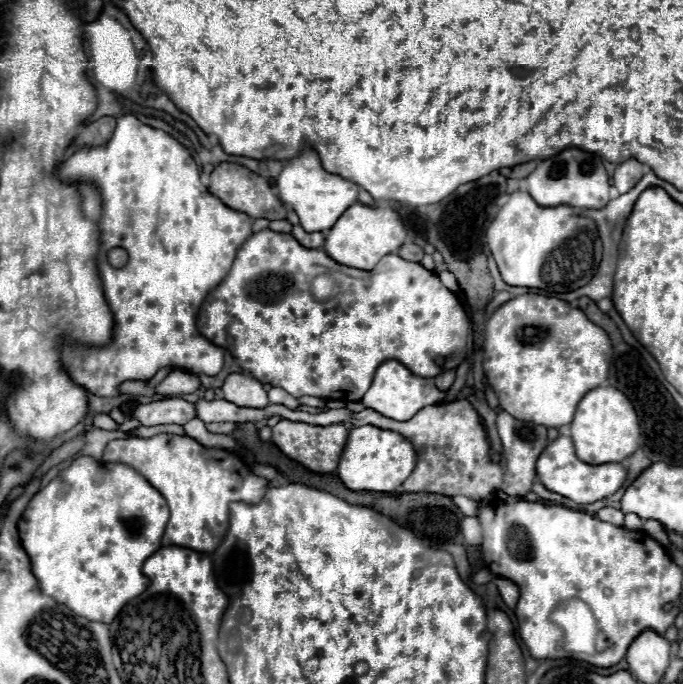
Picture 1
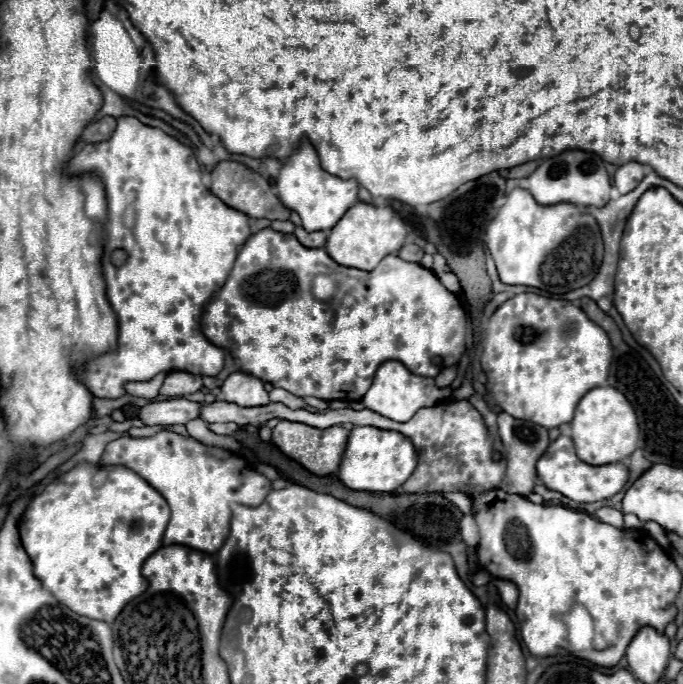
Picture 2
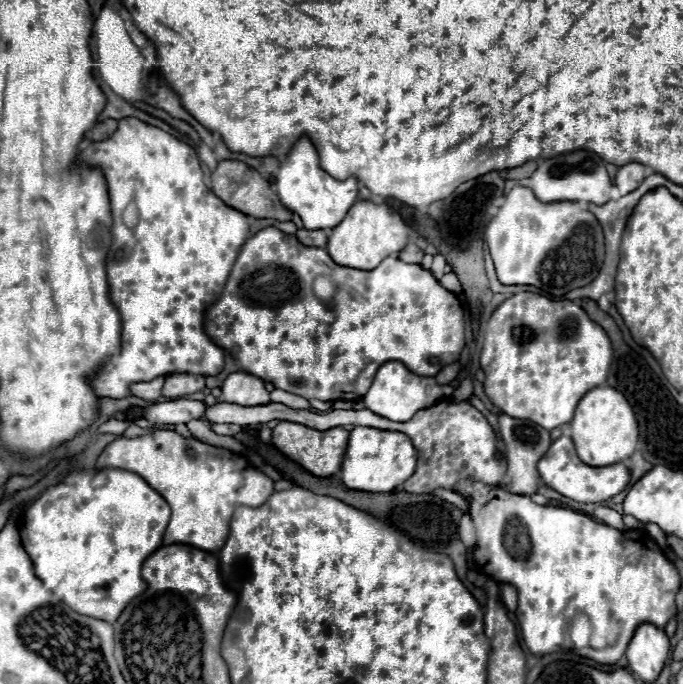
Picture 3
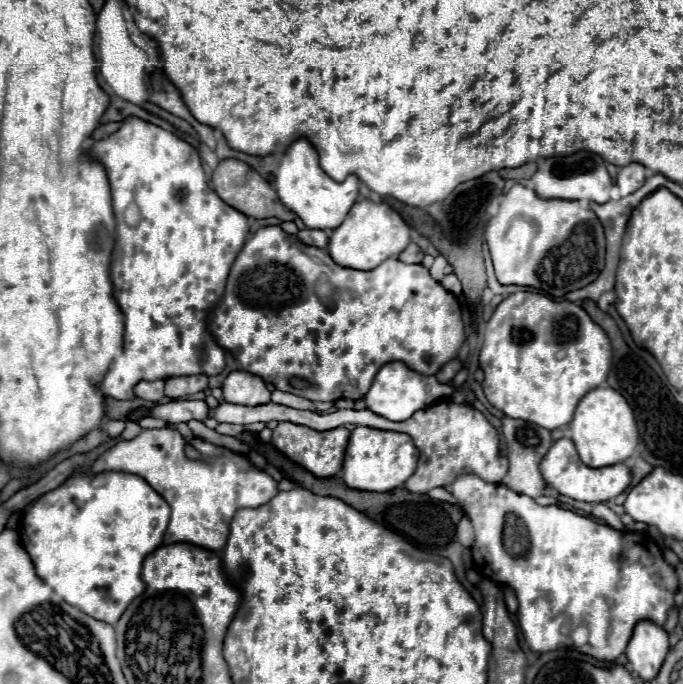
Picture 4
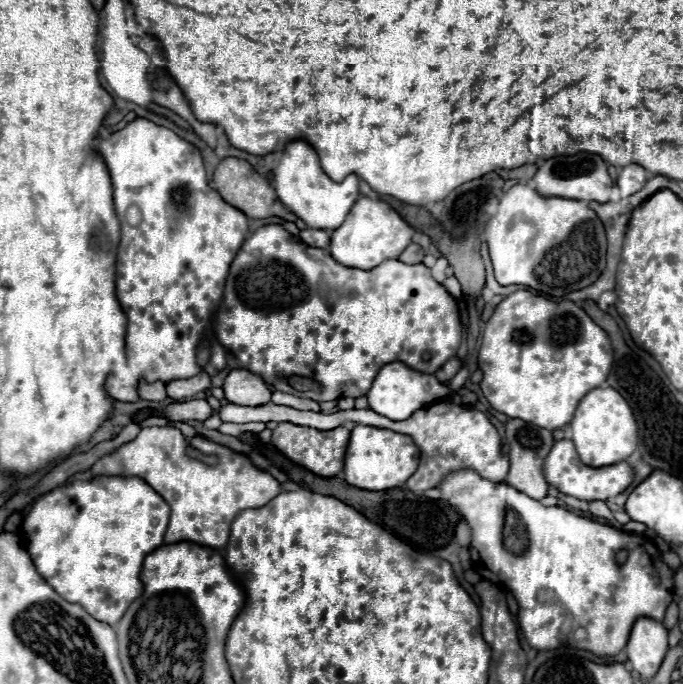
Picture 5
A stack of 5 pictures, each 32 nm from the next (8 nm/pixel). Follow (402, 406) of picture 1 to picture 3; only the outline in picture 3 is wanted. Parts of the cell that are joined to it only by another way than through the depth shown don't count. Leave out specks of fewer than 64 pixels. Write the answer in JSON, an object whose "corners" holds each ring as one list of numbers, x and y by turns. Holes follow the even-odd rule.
{"corners":[[386,362,378,368,374,382,370,386,370,390,362,396,362,402,366,404,368,410,394,420,394,422,406,422,410,420,418,410,422,408,430,408,434,404,438,404,444,396,450,398,454,392,452,386,438,386,434,378,428,376,418,376,414,372,410,372,402,362]]}

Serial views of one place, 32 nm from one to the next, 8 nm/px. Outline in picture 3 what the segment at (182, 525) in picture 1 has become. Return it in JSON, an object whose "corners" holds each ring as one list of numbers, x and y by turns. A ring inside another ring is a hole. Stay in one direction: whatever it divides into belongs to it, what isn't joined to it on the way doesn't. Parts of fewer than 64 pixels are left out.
{"corners":[[156,430,148,436,118,438,110,442,96,462,96,470,126,468,140,474,158,490,172,508,172,518,164,534,164,544,190,544,200,550,218,550,230,532,234,504,258,506,274,492,274,482,248,466,248,462,226,448,184,438,174,430]]}

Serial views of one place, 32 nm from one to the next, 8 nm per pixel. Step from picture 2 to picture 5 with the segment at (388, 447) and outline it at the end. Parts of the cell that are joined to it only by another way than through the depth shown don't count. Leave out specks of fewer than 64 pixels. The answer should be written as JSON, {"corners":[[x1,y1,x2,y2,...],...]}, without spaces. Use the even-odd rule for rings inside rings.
{"corners":[[358,424,352,430,350,444,346,450,344,480,350,486,362,488,362,490,372,490,372,492,398,488,416,472,418,458,420,458,418,446,412,442,410,436,392,432,386,428,370,428,370,426]]}

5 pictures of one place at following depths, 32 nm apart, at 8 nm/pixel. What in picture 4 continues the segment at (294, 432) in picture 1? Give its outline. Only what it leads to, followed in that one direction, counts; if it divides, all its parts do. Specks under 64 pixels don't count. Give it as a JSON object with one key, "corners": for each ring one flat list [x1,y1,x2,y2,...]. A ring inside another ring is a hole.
{"corners":[[280,422,274,428,272,444,280,452,284,452,290,460,298,462,308,472,312,472,314,476,334,476,342,470,342,460,344,460,348,436,350,436,350,430,346,430,346,428,332,428,332,430,318,432,318,430,312,430,308,426,300,426,300,424,292,424,292,422]]}

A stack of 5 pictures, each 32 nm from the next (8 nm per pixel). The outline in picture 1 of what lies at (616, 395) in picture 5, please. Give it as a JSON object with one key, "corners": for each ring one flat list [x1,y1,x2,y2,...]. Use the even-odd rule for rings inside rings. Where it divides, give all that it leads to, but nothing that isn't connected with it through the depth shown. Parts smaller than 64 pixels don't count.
{"corners":[[600,386,590,390,578,404,572,420,572,440,576,456,588,464,622,462,638,450,640,424,632,402,614,386]]}

